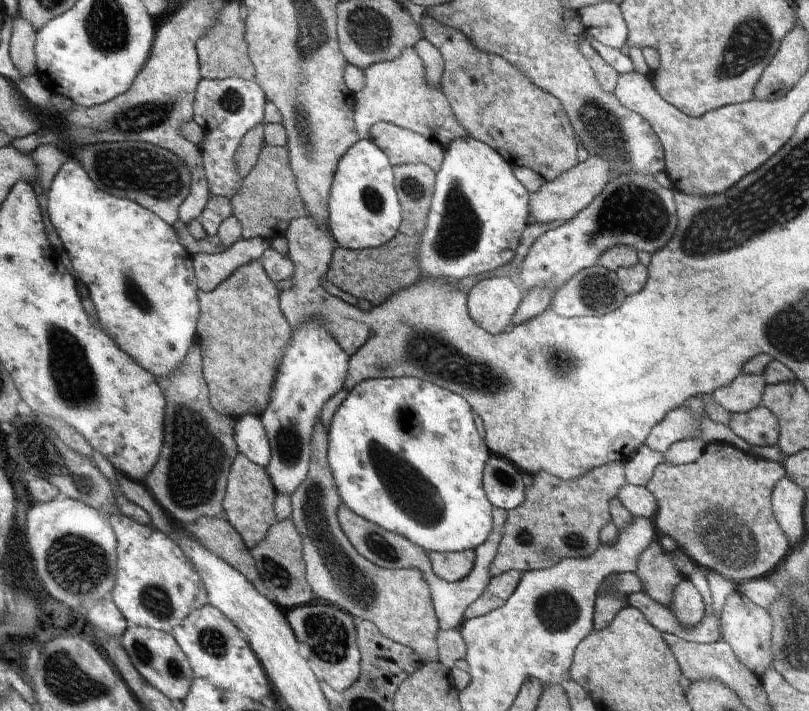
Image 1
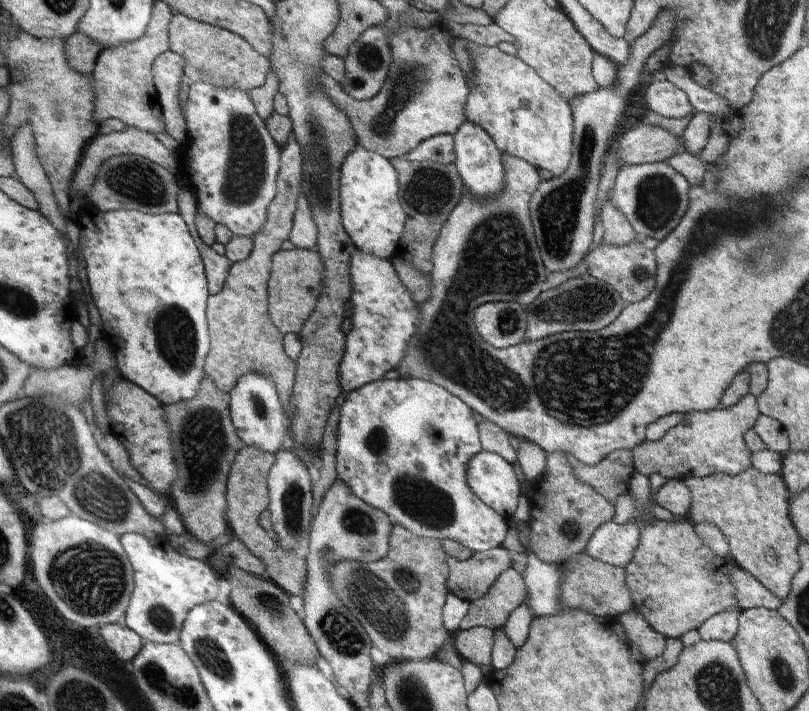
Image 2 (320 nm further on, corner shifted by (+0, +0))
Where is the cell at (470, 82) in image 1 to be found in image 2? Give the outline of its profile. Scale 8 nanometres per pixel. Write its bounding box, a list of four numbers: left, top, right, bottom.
[464,40,573,177]

